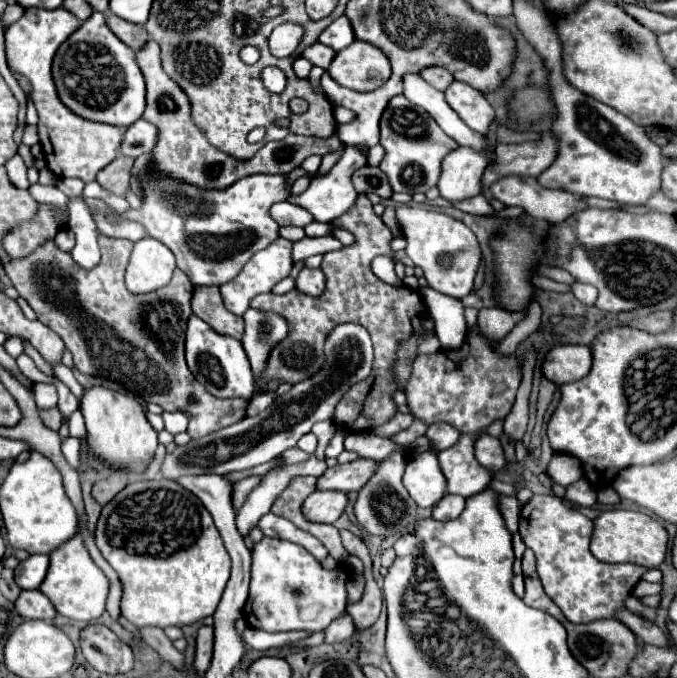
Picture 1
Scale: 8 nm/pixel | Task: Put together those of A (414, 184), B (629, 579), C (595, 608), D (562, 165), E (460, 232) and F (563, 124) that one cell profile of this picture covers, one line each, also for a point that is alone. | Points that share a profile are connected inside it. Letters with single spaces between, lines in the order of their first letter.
A
B C
D F
E

